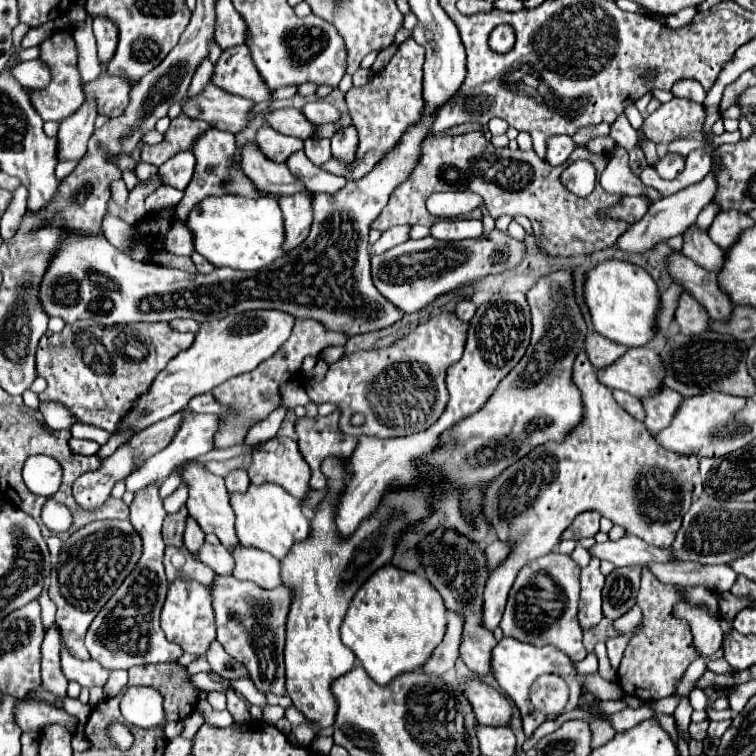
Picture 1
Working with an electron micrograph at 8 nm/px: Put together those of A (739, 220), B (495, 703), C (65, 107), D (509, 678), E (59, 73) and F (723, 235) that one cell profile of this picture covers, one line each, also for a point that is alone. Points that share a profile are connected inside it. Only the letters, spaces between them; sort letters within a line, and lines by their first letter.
A F
B
C E
D

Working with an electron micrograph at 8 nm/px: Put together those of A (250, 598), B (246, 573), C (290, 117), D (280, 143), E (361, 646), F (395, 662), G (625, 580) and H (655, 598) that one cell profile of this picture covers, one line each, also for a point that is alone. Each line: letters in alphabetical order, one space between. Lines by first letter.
A
B
C
D
E F
G
H

